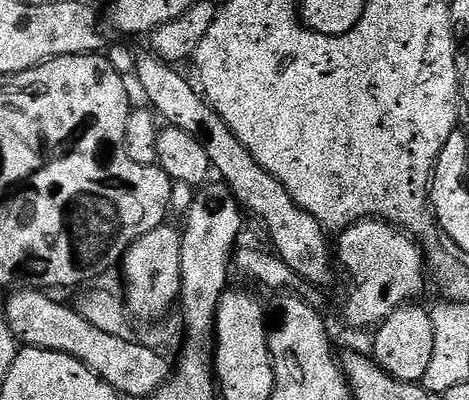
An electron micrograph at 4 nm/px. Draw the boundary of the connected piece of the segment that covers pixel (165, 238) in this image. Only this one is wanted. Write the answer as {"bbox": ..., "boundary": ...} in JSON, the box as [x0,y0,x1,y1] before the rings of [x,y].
{"bbox":[121,225,181,323],"boundary":[[[164,225],[145,233],[124,255],[121,272],[127,278],[125,307],[136,320],[139,318],[141,322],[147,323],[150,319],[159,319],[171,306],[176,306],[181,277],[180,238],[176,228],[174,231],[171,225]]]}

